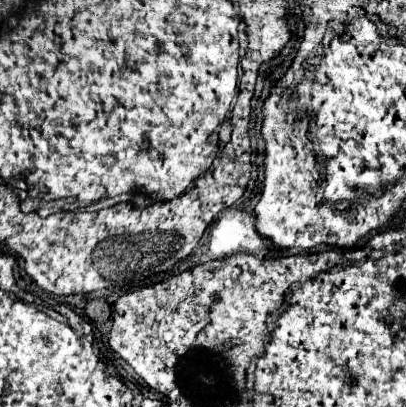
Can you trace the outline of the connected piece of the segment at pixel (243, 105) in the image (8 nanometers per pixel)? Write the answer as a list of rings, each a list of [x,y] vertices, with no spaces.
[[[243,89],[239,92],[236,104],[232,111],[233,115],[240,115],[242,118],[249,118],[251,113],[251,100],[253,95],[244,95],[249,92],[246,89]]]

